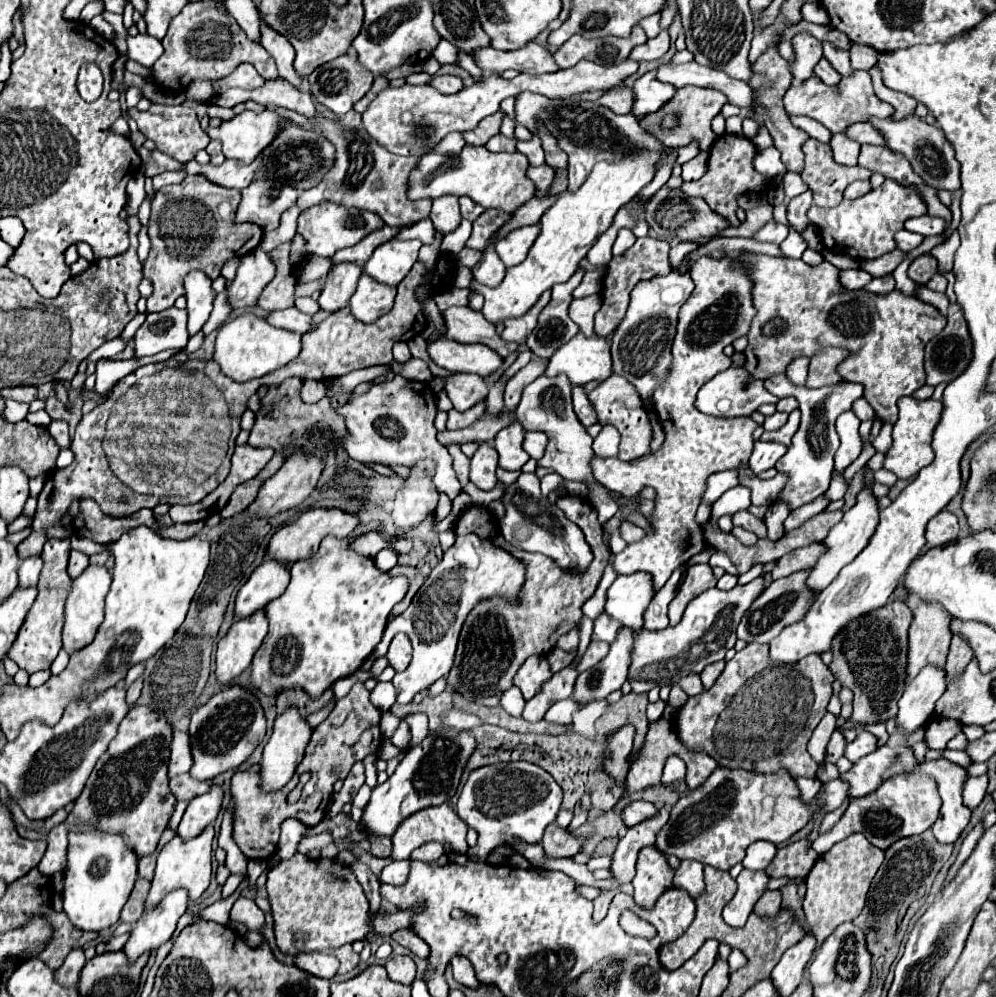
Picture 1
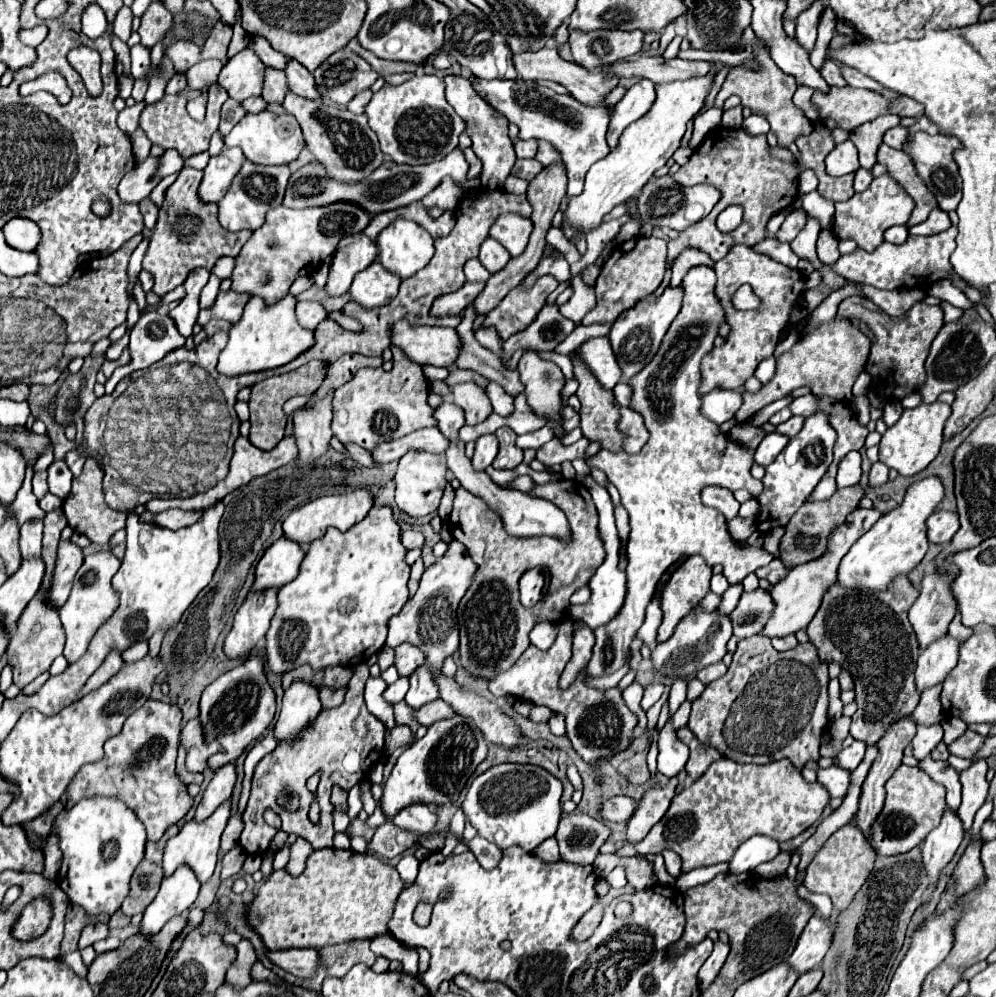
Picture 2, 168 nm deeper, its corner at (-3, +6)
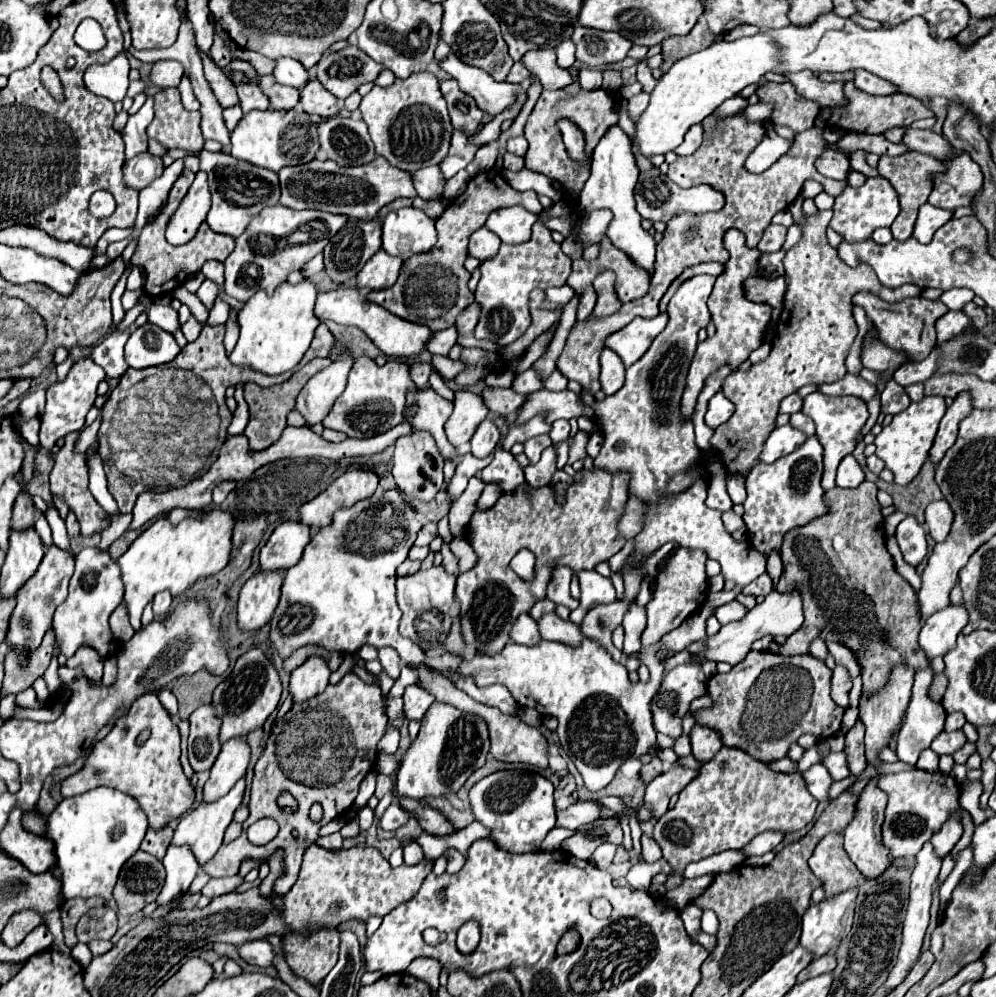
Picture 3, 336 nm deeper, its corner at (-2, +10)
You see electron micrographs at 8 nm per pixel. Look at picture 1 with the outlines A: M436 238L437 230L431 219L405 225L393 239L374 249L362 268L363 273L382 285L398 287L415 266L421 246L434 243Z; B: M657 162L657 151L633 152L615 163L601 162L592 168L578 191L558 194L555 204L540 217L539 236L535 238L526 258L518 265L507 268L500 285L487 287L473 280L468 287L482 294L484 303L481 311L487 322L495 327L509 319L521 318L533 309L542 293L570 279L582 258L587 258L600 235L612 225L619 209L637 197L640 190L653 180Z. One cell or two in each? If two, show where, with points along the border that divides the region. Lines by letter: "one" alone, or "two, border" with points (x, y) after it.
A: two, border (393, 239), (416, 238), (423, 244)
B: one

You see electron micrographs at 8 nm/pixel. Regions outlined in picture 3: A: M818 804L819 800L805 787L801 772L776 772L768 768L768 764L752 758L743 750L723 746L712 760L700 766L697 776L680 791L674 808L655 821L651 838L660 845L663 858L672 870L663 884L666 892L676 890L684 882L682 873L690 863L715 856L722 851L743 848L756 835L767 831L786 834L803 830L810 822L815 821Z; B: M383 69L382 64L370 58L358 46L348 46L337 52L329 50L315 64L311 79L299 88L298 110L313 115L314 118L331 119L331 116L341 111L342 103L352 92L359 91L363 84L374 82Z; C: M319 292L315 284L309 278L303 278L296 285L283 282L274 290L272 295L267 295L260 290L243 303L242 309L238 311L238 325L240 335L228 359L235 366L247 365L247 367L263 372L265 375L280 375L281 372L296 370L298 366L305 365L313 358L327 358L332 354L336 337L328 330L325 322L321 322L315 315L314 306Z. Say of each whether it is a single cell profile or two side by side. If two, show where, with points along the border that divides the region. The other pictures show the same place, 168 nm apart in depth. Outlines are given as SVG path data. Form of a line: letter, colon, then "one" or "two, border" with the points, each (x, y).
A: one
B: two, border (313, 76), (323, 87), (342, 102)
C: two, border (321, 323), (315, 328), (309, 346), (299, 360), (300, 364)

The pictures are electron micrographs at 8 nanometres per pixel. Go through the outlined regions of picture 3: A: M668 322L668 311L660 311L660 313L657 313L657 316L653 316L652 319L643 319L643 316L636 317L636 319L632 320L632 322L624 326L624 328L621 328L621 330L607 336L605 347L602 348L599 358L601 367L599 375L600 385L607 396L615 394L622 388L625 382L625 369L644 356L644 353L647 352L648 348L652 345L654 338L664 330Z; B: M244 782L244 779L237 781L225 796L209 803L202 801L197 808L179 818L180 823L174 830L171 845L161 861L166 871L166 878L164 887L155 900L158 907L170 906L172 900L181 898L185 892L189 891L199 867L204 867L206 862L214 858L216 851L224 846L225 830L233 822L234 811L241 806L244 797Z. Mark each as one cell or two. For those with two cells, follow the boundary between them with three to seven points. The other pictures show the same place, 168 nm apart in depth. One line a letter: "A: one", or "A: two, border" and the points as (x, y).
A: two, border (605, 347), (609, 347), (619, 357), (625, 368)
B: two, border (171, 845), (187, 845), (199, 866)

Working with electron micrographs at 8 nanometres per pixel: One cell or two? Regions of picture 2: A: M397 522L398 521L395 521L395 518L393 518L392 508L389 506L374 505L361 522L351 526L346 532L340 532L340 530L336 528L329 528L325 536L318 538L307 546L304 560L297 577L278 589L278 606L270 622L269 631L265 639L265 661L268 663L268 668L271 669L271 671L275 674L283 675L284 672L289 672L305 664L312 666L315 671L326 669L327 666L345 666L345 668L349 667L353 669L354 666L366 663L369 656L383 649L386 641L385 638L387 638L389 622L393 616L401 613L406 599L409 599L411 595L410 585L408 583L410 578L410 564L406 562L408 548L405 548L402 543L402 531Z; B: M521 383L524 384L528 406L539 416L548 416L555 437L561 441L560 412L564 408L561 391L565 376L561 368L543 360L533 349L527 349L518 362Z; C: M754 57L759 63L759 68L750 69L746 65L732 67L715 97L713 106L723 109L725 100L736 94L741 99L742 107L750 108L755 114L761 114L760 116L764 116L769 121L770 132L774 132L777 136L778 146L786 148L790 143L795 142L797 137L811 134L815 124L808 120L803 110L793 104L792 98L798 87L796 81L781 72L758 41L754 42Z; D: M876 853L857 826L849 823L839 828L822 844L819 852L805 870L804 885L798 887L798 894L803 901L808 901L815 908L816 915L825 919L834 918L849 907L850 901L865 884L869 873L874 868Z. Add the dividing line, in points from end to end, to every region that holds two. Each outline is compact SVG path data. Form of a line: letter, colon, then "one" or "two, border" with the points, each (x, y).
A: one
B: one
C: one
D: two, border (803, 885), (813, 892), (825, 894), (830, 900), (834, 913)

